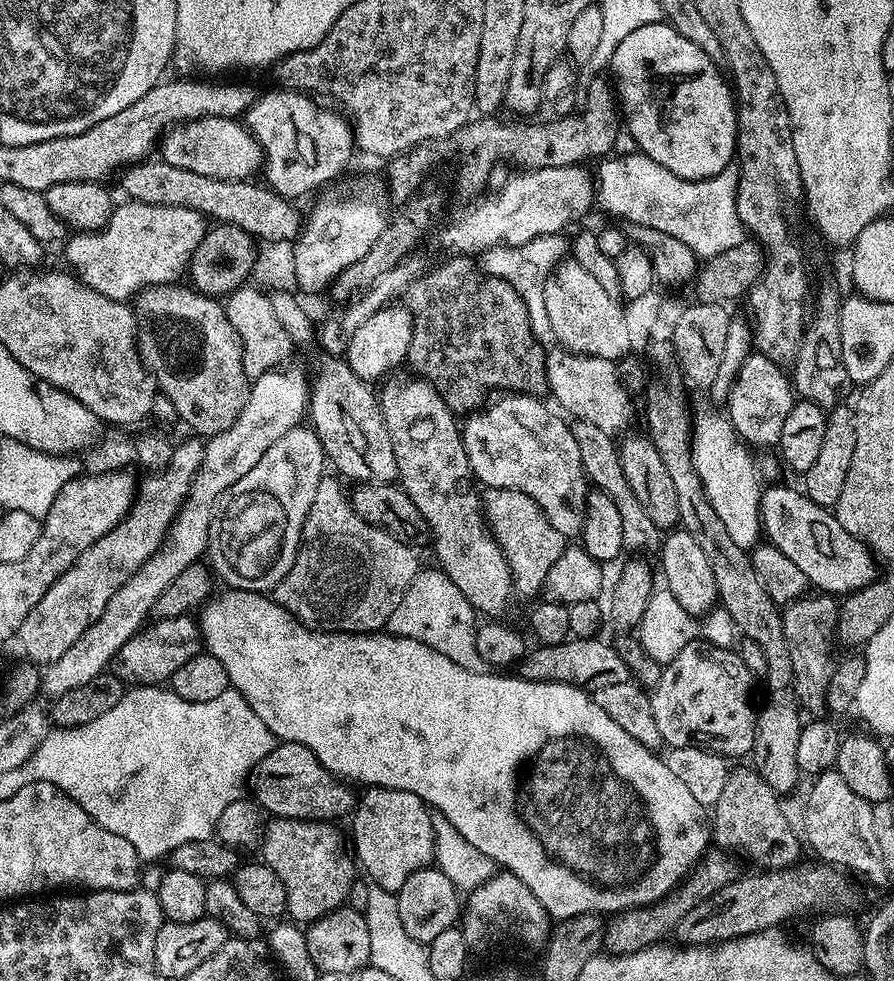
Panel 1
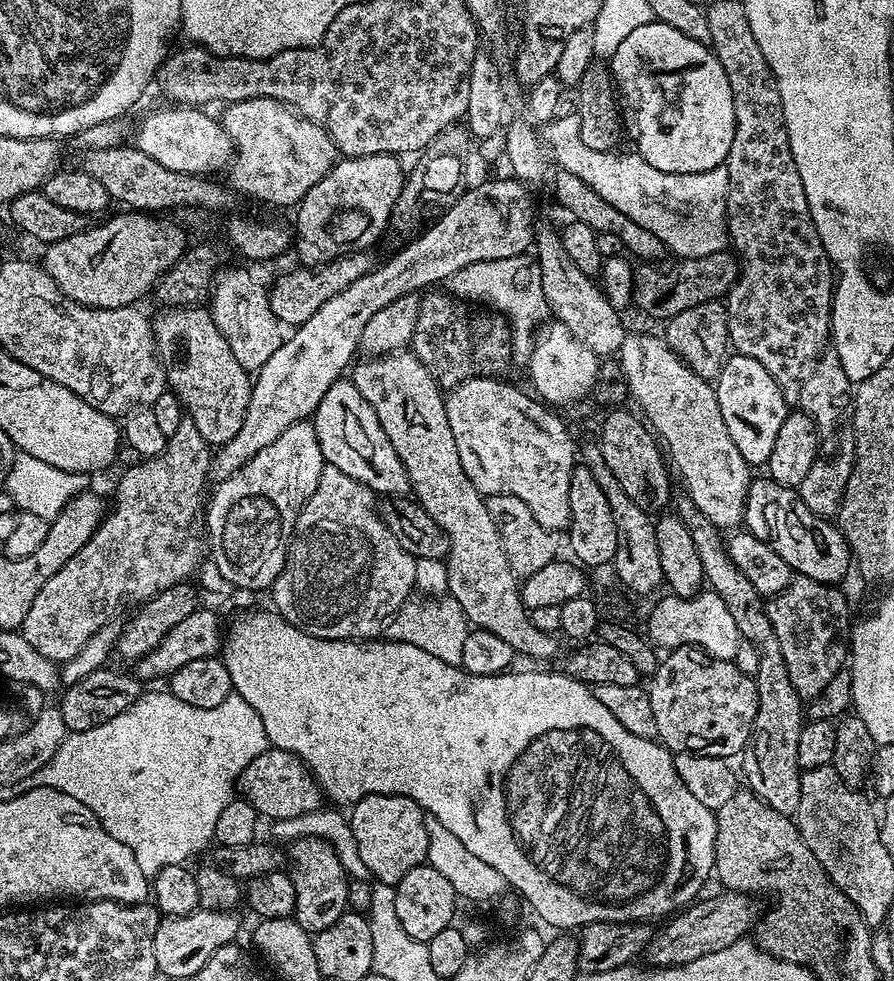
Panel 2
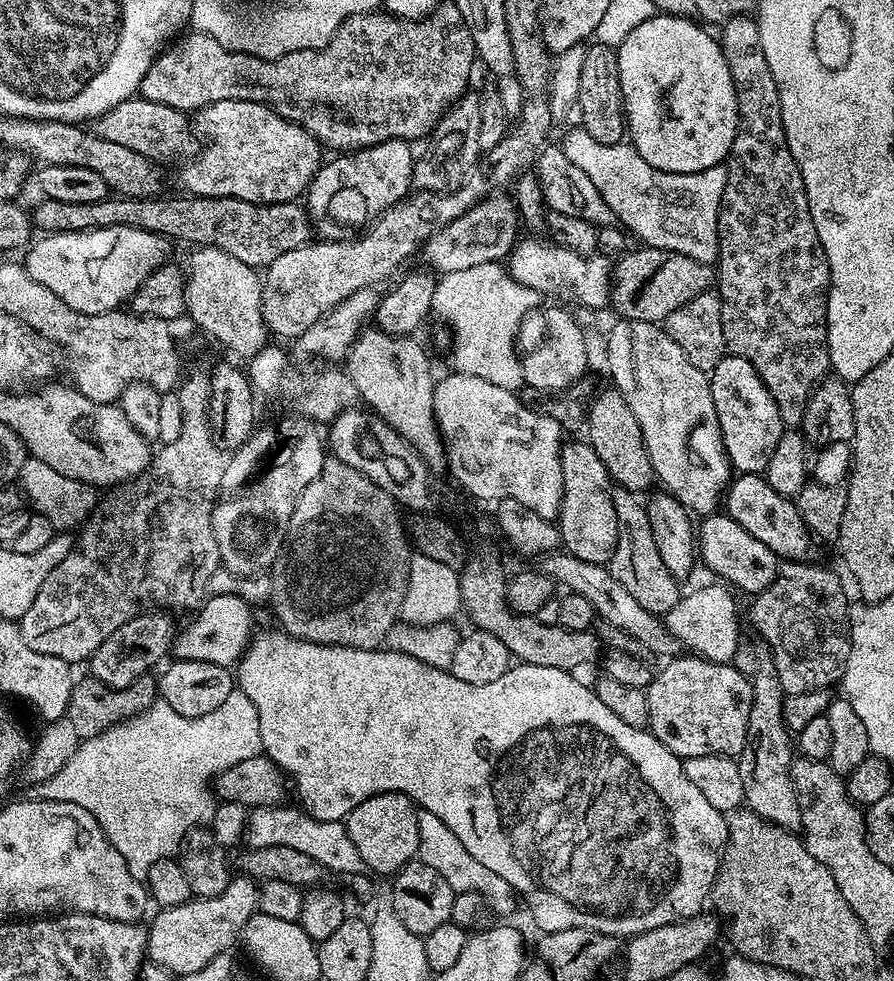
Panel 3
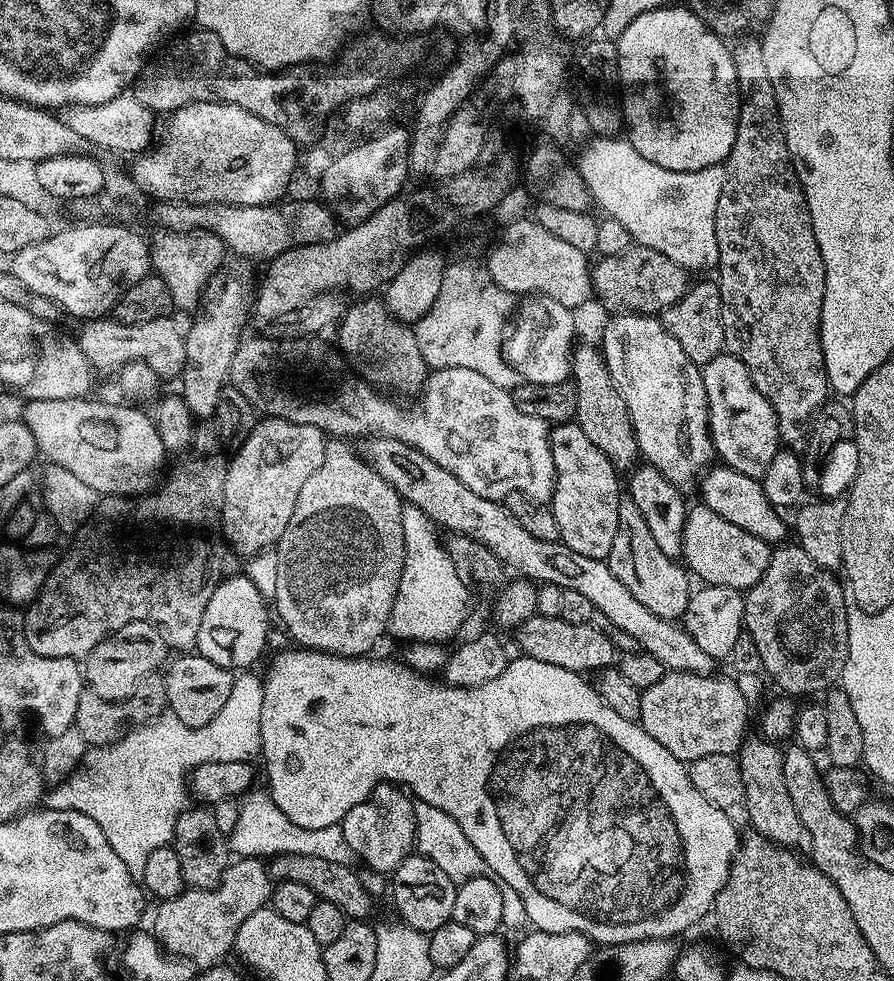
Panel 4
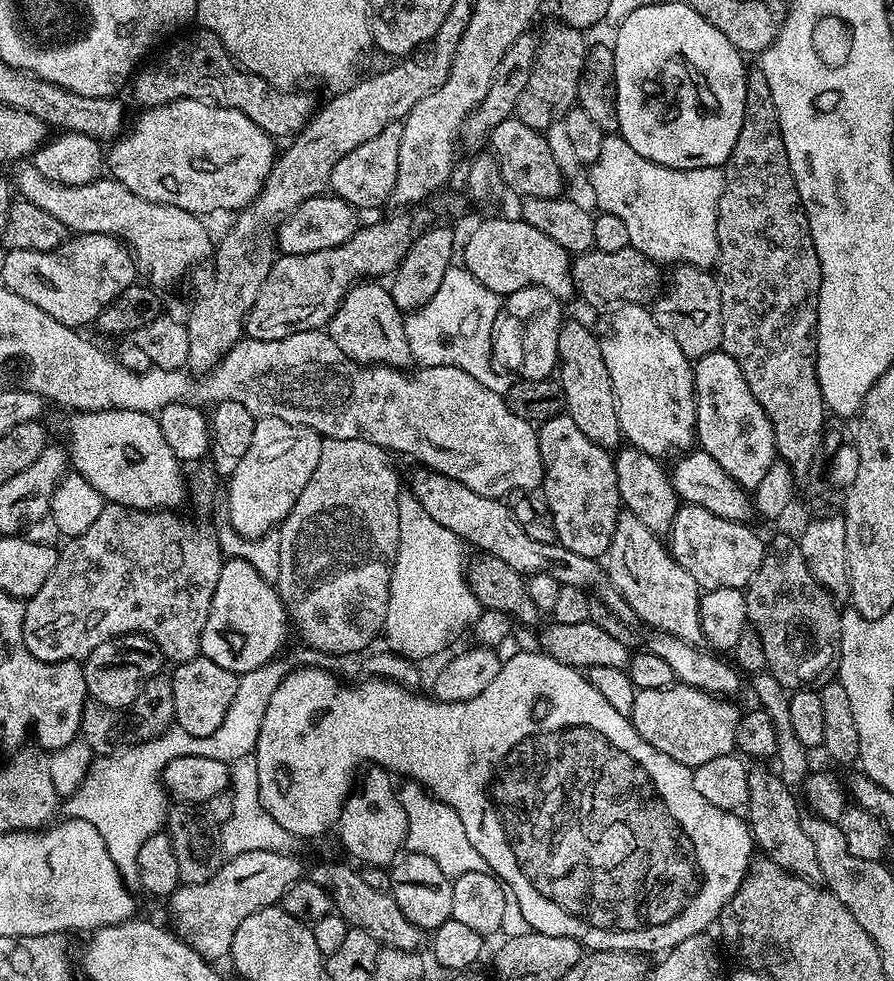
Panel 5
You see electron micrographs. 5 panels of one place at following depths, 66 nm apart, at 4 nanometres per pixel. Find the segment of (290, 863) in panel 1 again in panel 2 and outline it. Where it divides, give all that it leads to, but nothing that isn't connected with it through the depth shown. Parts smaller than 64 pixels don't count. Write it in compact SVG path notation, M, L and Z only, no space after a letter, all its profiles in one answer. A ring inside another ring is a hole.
M311 838L306 840L291 841L289 852L286 856L292 859L290 875L294 882L296 895L296 910L294 919L302 930L315 934L326 930L326 926L334 926L338 918L349 911L348 907L348 882L349 875L345 872L342 862L336 852L329 845Z

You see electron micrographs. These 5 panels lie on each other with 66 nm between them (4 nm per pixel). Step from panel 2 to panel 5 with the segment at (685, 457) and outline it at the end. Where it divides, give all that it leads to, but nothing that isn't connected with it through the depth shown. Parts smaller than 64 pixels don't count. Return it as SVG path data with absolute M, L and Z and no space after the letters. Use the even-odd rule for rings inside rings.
M622 304L613 312L600 345L606 370L610 370L621 437L631 447L657 458L670 455L672 448L691 449L696 439L693 361L682 354L682 346L658 326L645 305Z

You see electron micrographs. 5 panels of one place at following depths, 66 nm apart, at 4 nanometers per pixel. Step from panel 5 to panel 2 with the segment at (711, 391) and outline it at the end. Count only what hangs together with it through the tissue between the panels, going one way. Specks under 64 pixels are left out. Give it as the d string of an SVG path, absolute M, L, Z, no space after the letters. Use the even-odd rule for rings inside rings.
M729 355L724 361L719 376L714 381L718 410L722 410L722 422L726 422L726 430L730 430L730 438L734 438L734 446L738 446L738 454L746 458L749 466L767 465L770 450L774 450L774 441L778 438L778 430L782 430L782 422L788 417L790 405L784 400L784 391L770 378L770 370L749 356Z

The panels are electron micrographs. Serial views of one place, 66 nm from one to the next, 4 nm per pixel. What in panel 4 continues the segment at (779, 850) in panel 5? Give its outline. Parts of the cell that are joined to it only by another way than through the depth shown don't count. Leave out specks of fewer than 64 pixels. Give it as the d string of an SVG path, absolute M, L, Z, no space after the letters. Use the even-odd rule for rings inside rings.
M763 738L745 739L738 753L744 787L743 807L748 808L751 827L776 844L777 848L791 849L797 854L808 854L811 850L811 836L802 824L794 808L793 799L786 790L783 758L784 754L779 743Z

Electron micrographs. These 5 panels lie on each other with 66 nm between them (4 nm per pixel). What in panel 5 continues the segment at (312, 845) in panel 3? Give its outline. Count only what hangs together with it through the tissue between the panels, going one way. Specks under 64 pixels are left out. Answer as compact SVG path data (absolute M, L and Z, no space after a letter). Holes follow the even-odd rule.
M255 752L242 754L242 758L231 761L230 771L232 783L230 791L234 798L234 811L230 818L220 829L220 838L224 846L225 857L246 854L250 850L266 850L267 852L292 852L295 844L298 844L297 837L290 835L266 810L260 801L258 794L258 762Z

